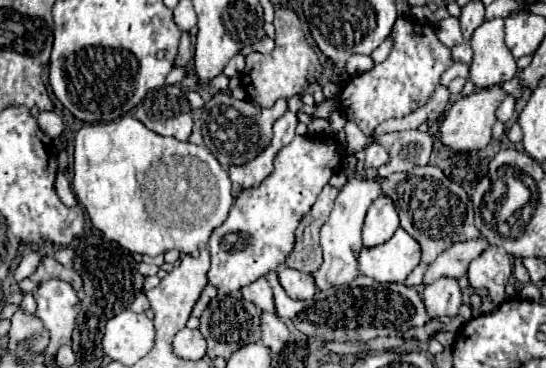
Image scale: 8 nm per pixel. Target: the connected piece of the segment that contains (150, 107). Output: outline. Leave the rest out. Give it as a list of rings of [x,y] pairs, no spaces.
[[[178,84],[162,86],[144,96],[136,106],[136,118],[160,136],[174,136],[188,142],[192,132],[190,104]]]

